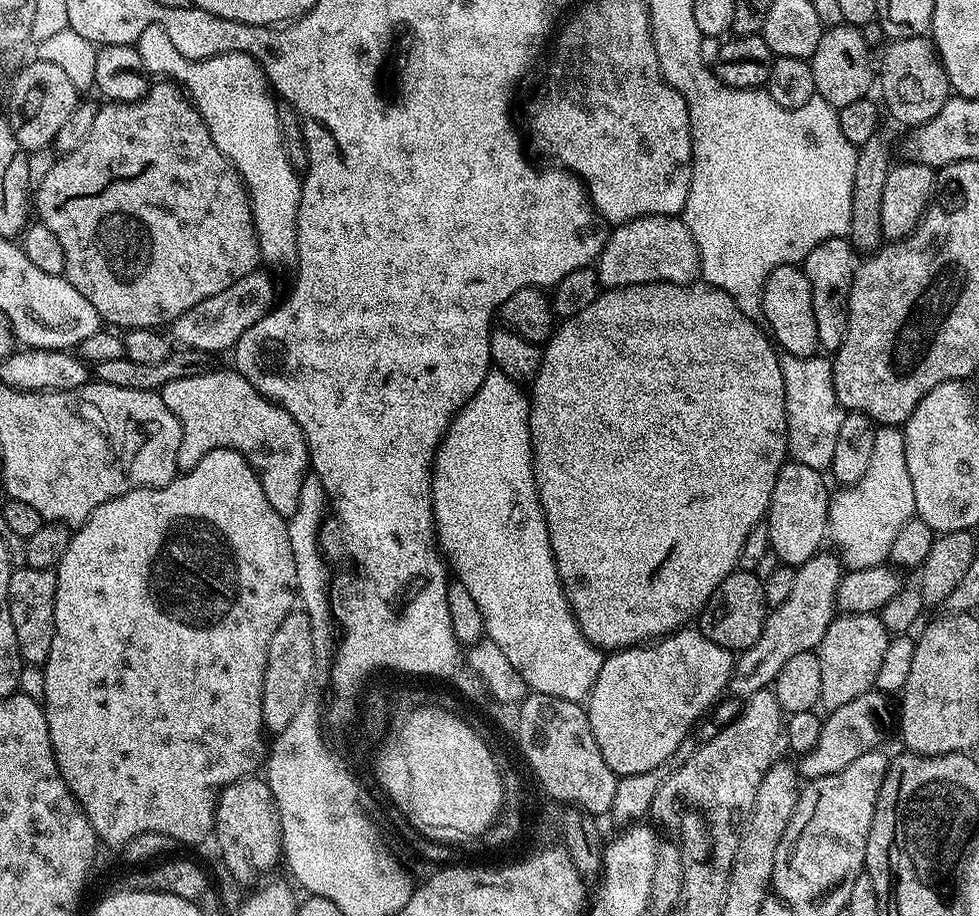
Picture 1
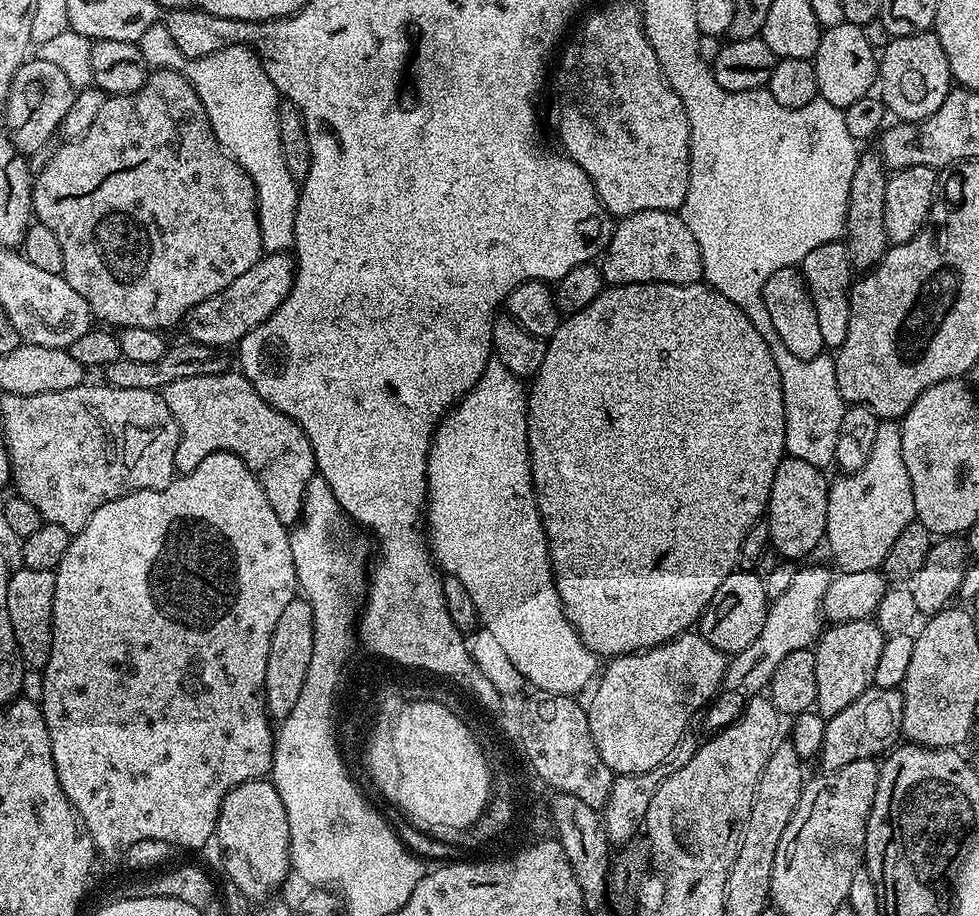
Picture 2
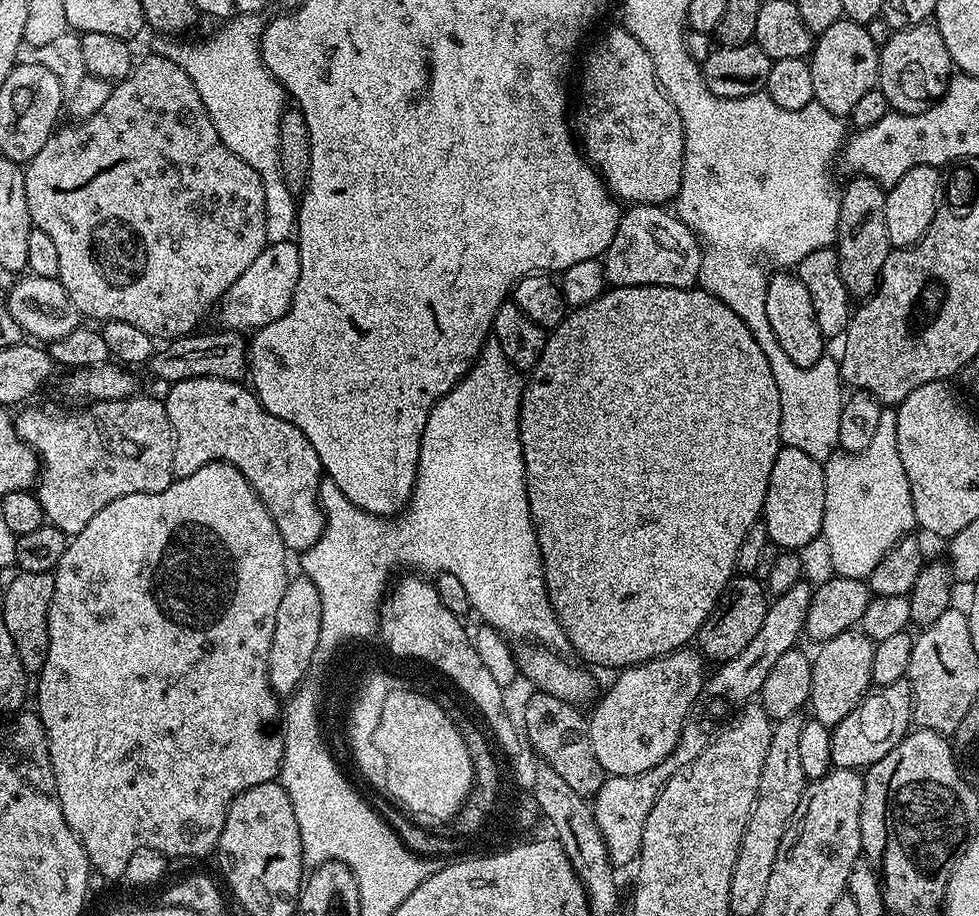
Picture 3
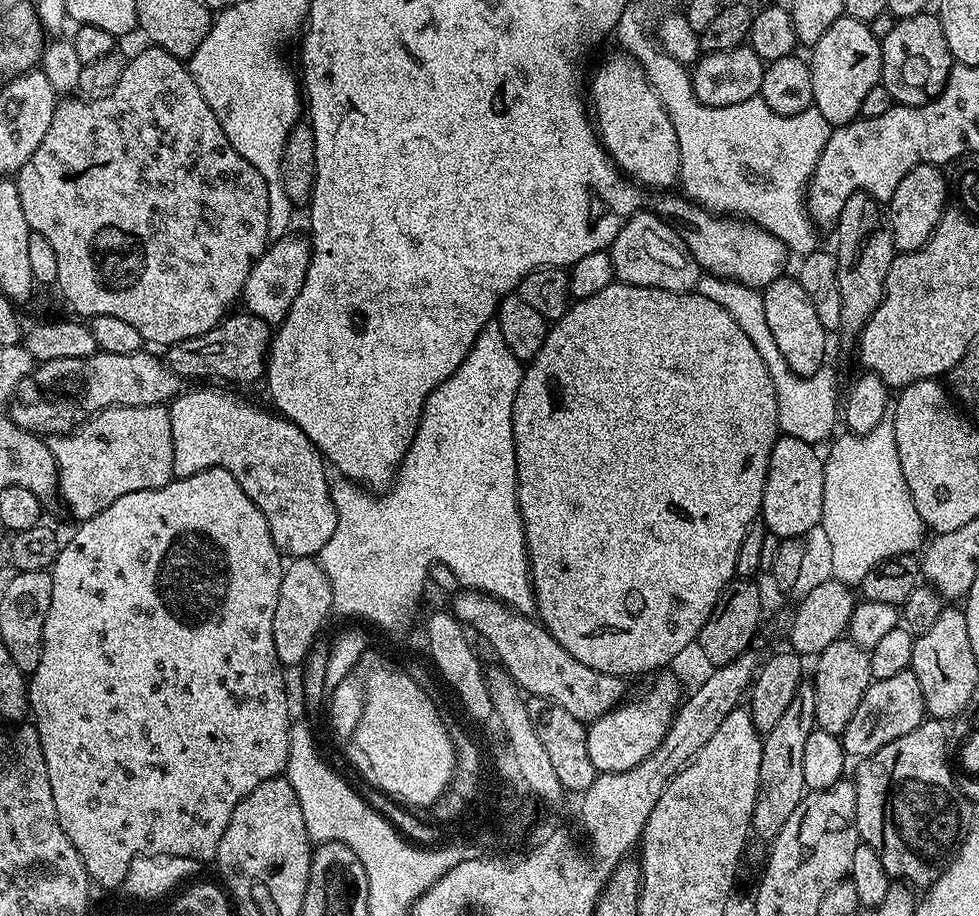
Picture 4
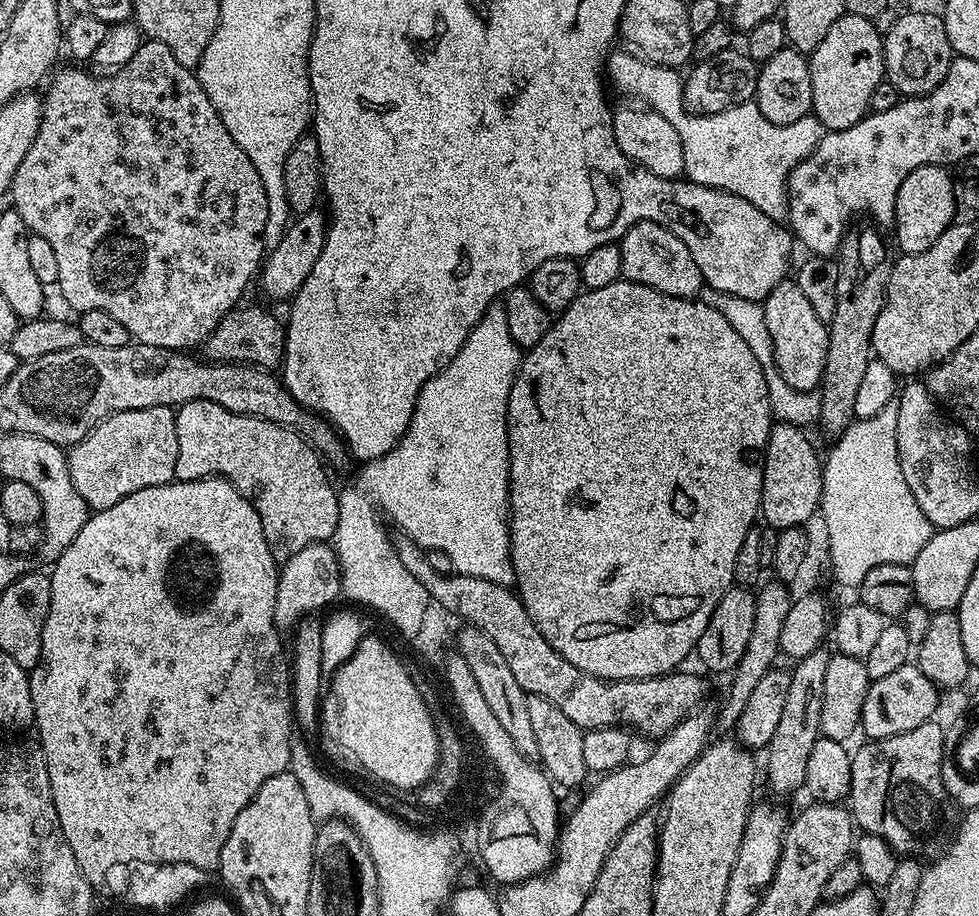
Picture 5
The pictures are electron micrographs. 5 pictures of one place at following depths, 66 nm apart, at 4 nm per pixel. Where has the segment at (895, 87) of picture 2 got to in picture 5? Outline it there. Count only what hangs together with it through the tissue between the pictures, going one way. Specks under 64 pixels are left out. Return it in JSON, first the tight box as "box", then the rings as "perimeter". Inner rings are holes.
{"box":[883,12,954,97],"perimeter":[[[908,12],[900,16],[888,32],[883,33],[884,74],[886,79],[900,91],[901,97],[924,96],[934,91],[946,78],[954,53],[946,34],[943,15],[932,12]]]}

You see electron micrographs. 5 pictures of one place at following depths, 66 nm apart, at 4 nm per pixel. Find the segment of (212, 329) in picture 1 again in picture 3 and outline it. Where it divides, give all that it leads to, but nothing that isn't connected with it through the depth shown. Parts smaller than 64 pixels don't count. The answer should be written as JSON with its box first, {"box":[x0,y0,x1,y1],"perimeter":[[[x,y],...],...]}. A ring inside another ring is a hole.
{"box":[214,239,301,330],"perimeter":[[[295,239],[268,244],[262,254],[254,258],[254,263],[238,277],[238,282],[226,290],[214,312],[214,317],[220,323],[217,325],[224,330],[255,330],[282,318],[282,314],[286,314],[292,304],[301,270],[300,246]]]}

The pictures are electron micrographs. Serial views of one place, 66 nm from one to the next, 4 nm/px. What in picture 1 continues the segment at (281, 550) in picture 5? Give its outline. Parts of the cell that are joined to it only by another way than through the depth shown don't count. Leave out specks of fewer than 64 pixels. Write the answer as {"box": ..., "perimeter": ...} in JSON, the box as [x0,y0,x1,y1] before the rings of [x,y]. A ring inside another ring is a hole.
{"box":[159,371,310,517],"perimeter":[[[204,371],[166,382],[159,389],[162,402],[176,415],[182,430],[177,469],[181,473],[190,471],[215,448],[241,452],[262,482],[270,506],[282,517],[292,516],[298,510],[298,493],[310,468],[304,431],[283,406],[264,396],[241,372]]]}

